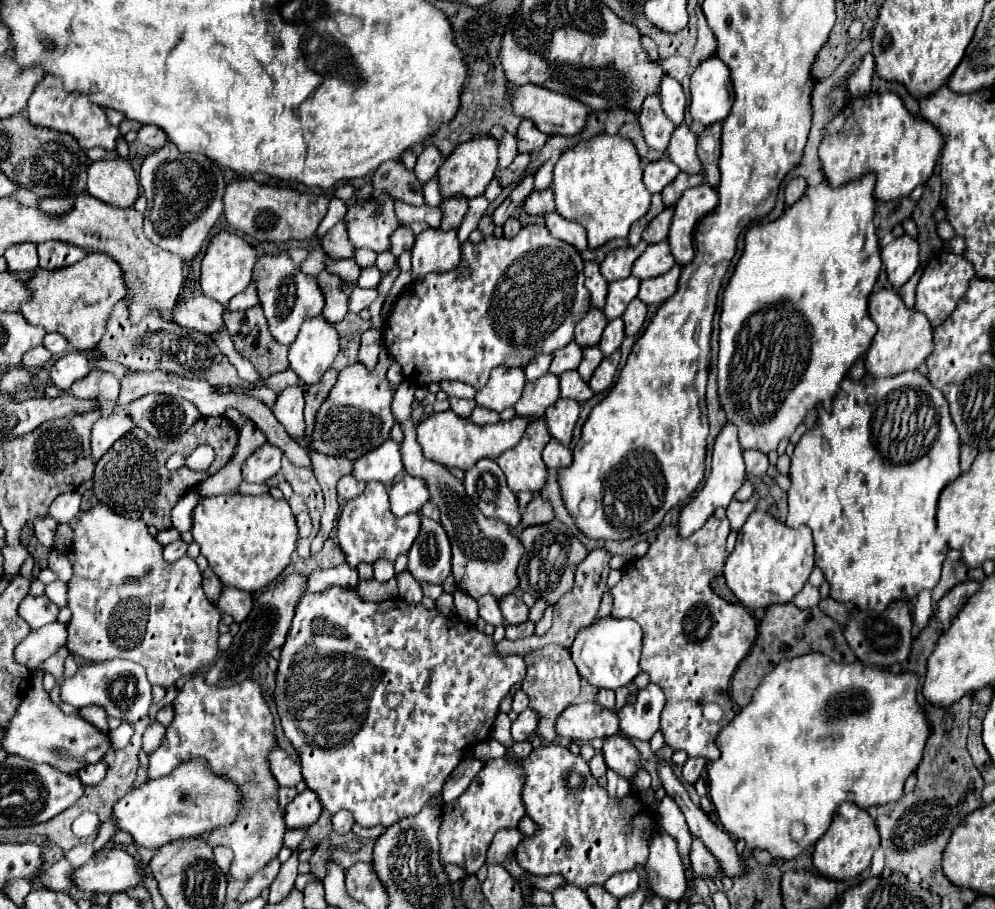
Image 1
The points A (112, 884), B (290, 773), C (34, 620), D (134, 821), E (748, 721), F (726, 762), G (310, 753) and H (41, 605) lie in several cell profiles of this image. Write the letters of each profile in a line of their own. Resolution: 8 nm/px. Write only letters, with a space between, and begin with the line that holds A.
A
B
C H
D
E F
G

